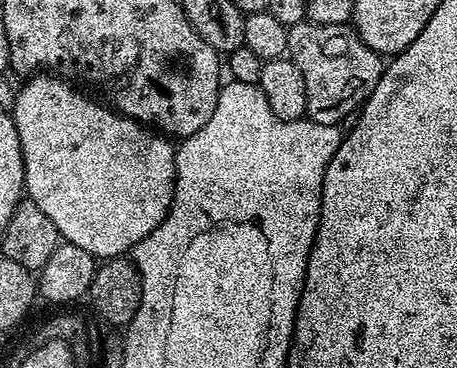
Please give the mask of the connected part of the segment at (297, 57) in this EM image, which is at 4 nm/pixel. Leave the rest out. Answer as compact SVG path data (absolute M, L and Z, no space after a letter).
M307 19L289 28L287 56L296 64L298 71L302 71L302 79L306 82L307 120L323 125L340 125L348 116L351 118L368 100L374 87L378 87L378 79L383 75L386 64L381 54L362 43L351 24L326 27Z

